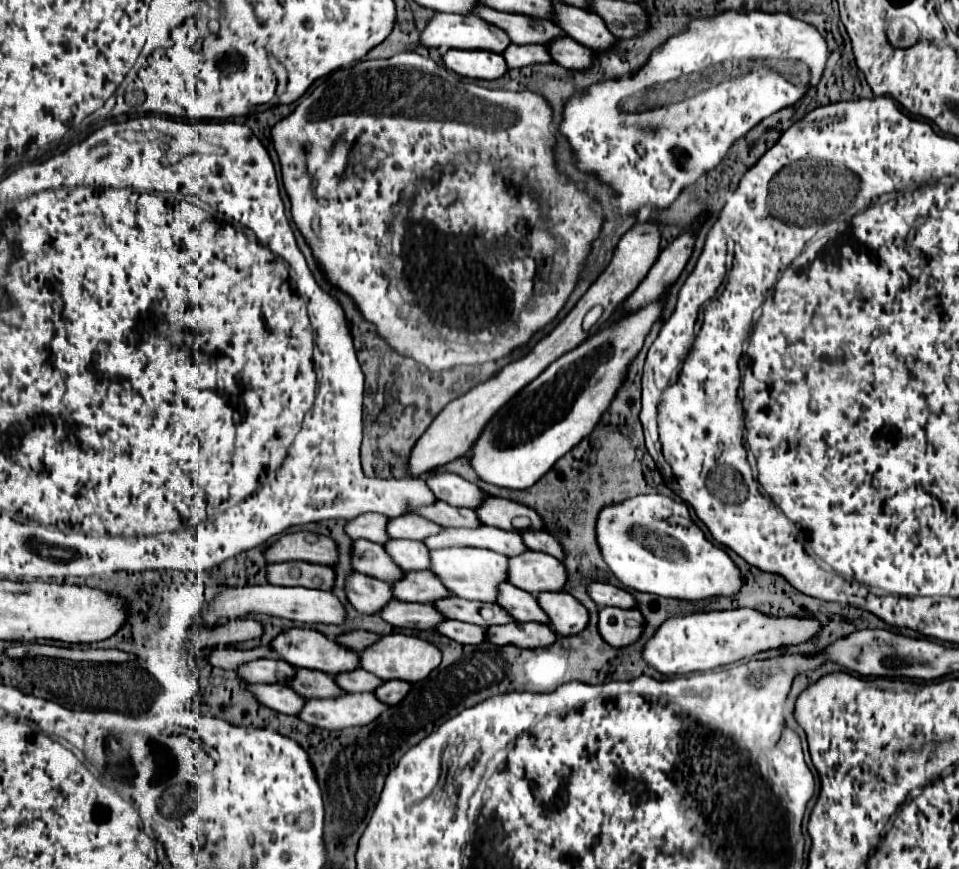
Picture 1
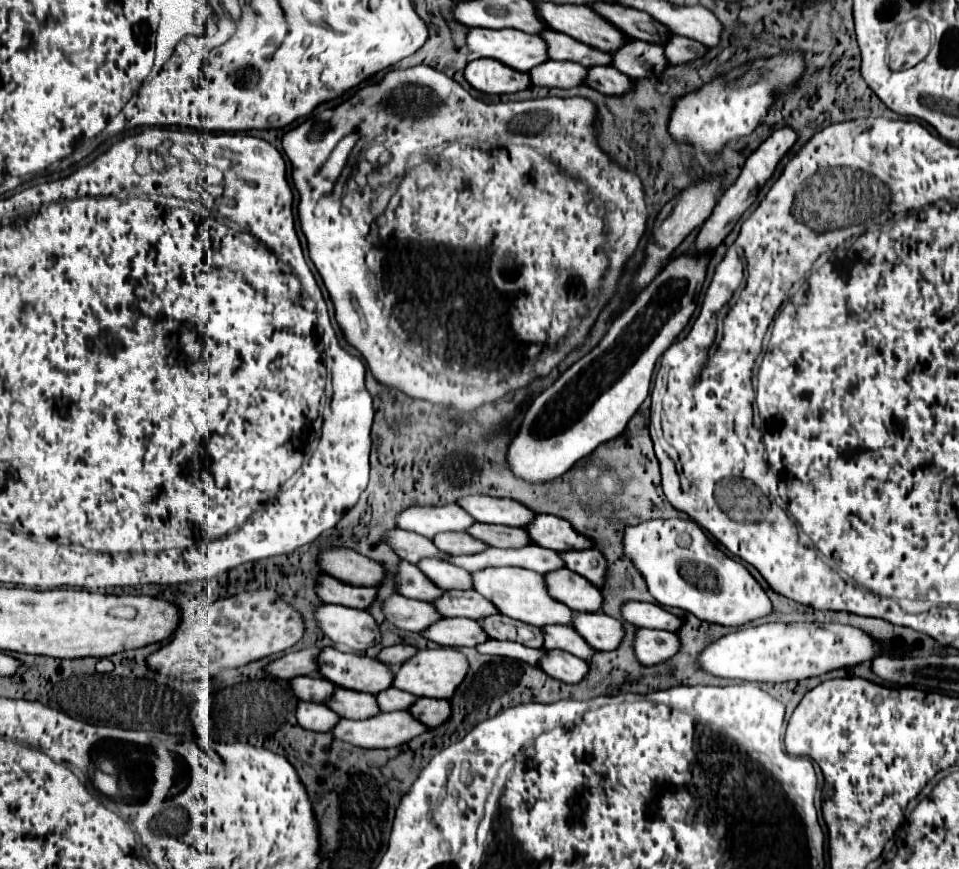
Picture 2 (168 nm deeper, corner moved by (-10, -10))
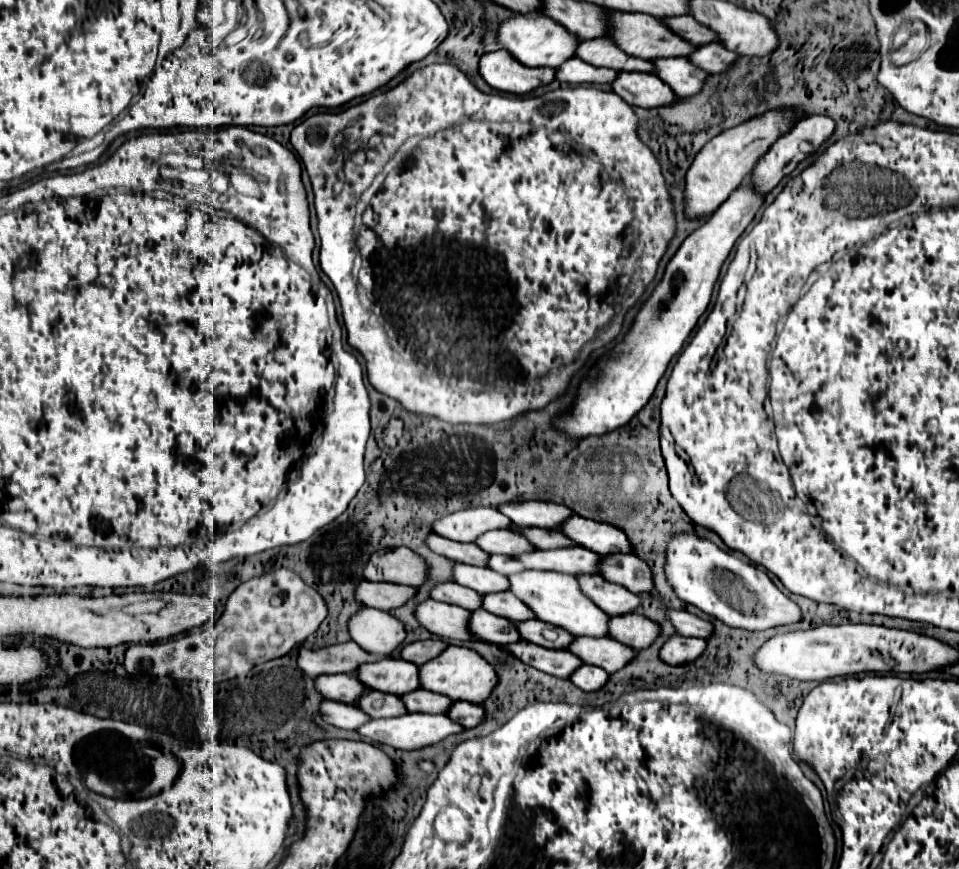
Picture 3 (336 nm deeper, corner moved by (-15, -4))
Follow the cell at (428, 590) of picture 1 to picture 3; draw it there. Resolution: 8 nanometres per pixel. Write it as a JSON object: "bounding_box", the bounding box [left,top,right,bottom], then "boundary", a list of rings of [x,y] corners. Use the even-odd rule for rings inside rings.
{"bounding_box":[482,591,534,621],"boundary":[[[510,591],[482,595],[482,609],[510,621],[534,619],[534,613],[524,603],[520,603],[520,599],[516,599]]]}

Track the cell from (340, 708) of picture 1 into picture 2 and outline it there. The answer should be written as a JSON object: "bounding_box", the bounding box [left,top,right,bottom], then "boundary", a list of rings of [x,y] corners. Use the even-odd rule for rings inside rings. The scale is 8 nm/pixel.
{"bounding_box":[331,711,429,749],"boundary":[[[393,711],[363,721],[341,719],[331,733],[337,739],[363,749],[389,749],[419,737],[427,729],[429,727],[411,717],[411,713]]]}

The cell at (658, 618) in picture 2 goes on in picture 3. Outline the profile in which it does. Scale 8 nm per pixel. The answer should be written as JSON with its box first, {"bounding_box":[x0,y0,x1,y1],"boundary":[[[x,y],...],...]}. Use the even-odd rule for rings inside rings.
{"bounding_box":[666,609,712,639],"boundary":[[[668,609],[666,611],[668,621],[674,625],[676,633],[684,635],[684,637],[702,637],[708,639],[712,633],[712,625],[688,611],[676,611],[676,609]]]}

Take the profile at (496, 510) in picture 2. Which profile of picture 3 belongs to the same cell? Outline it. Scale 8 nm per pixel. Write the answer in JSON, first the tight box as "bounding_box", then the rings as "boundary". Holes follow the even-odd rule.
{"bounding_box":[496,501,572,529],"boundary":[[[512,501],[496,507],[518,527],[546,527],[558,529],[564,519],[572,515],[566,505],[546,503],[546,501]]]}

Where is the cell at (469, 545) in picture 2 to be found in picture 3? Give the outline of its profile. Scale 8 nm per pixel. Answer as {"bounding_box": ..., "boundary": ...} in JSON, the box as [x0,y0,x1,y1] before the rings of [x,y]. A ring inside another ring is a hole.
{"bounding_box":[474,529,532,555],"boundary":[[[498,529],[498,531],[488,531],[484,535],[480,535],[474,541],[478,547],[482,547],[482,551],[486,553],[502,553],[502,555],[518,555],[524,551],[532,551],[532,545],[522,537],[516,535],[514,531],[508,529]]]}

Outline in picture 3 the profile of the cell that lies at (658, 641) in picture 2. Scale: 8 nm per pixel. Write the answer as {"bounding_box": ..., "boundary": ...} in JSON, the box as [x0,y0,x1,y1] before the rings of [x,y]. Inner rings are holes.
{"bounding_box":[660,633,706,665],"boundary":[[[674,633],[662,645],[660,659],[664,659],[664,663],[668,663],[668,665],[684,665],[684,663],[694,661],[704,651],[704,647],[706,647],[704,639],[684,637],[684,635]]]}

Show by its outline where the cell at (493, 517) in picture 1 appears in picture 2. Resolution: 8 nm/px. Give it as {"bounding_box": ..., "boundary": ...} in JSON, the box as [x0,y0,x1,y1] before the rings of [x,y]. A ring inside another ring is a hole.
{"bounding_box":[527,515,595,551],"boundary":[[[537,515],[531,527],[527,527],[531,539],[553,551],[571,551],[571,549],[593,549],[595,541],[577,533],[569,521],[555,515]]]}

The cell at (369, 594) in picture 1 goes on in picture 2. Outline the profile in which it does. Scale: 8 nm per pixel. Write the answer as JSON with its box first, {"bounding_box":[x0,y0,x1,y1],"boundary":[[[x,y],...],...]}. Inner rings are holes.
{"bounding_box":[383,595,443,633],"boundary":[[[401,595],[389,597],[383,605],[383,613],[389,623],[413,633],[423,633],[435,625],[435,621],[443,619],[443,615],[431,603],[407,599]]]}

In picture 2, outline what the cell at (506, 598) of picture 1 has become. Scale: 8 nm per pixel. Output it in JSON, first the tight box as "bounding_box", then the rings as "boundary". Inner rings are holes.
{"bounding_box":[543,627,595,663],"boundary":[[[547,627],[543,629],[543,635],[545,635],[545,649],[549,651],[561,649],[587,663],[595,655],[595,649],[587,645],[587,641],[583,641],[583,637],[579,637],[579,633],[573,627]]]}

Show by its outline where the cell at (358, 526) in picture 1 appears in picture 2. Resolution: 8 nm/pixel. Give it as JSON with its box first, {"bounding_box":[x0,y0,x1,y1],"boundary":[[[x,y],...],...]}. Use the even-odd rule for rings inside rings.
{"bounding_box":[387,529,449,565],"boundary":[[[403,529],[389,531],[387,533],[387,543],[395,549],[395,553],[401,559],[405,559],[405,561],[409,561],[413,565],[417,565],[425,557],[439,557],[443,561],[449,557],[447,553],[439,551],[431,543],[431,539],[427,539],[423,535],[417,535],[417,533],[411,533],[411,531],[403,531]]]}

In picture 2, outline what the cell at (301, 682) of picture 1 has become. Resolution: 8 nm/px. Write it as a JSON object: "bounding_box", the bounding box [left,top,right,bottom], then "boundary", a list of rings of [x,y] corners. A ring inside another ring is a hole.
{"bounding_box":[327,687,381,719],"boundary":[[[343,687],[335,689],[327,705],[343,719],[369,719],[381,713],[375,695],[367,695],[367,693],[359,693]]]}

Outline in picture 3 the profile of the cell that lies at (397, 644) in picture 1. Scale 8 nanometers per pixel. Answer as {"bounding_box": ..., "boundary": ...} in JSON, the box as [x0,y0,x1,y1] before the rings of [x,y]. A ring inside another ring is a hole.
{"bounding_box":[420,645,496,703],"boundary":[[[448,645],[436,659],[430,659],[430,663],[424,663],[420,671],[420,687],[446,695],[452,701],[470,701],[470,703],[484,703],[496,685],[496,673],[492,665],[488,665],[486,659],[482,659],[476,651],[468,647],[456,647]]]}

